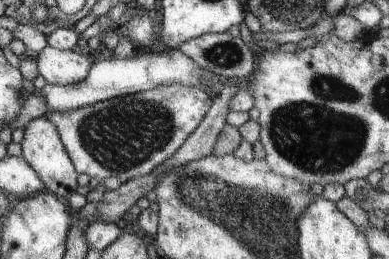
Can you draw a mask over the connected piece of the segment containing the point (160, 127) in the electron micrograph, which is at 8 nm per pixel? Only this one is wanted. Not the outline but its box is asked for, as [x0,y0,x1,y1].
[45,85,211,182]

